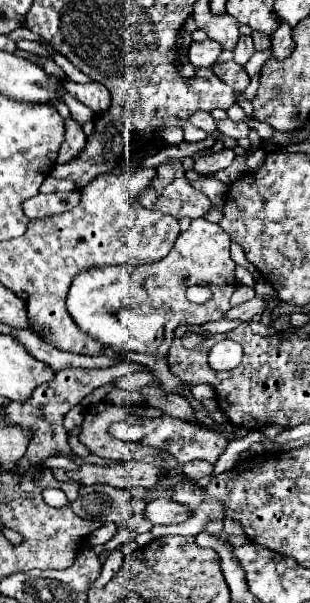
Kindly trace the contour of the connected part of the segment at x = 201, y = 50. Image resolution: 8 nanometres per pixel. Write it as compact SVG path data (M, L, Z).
M205 39L203 43L193 41L189 47L189 63L197 69L211 67L217 61L217 55L221 53L221 45L217 41Z

